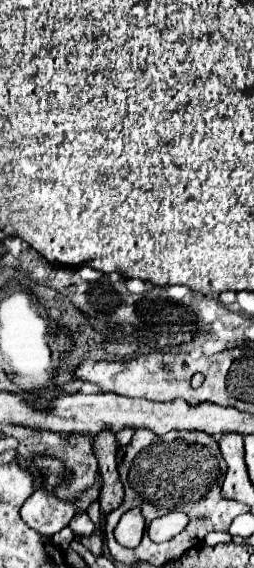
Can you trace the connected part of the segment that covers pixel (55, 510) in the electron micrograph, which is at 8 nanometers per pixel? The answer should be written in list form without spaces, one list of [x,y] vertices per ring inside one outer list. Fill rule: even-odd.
[[[97,475],[89,491],[79,493],[71,501],[55,499],[55,495],[37,489],[21,507],[21,519],[35,529],[39,535],[55,535],[77,515],[77,511],[87,511],[87,507],[99,497],[101,477]]]

